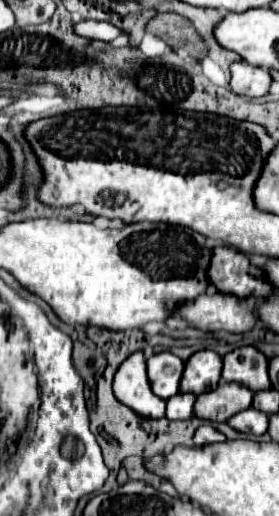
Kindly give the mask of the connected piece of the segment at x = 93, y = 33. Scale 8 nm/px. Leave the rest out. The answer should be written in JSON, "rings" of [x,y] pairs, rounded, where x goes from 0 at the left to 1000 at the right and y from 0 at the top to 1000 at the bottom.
{"rings":[[[280,41],[258,48],[265,64],[308,76],[351,76],[351,79],[401,79],[423,68],[444,68],[437,56],[409,52],[401,45],[373,41]]]}

